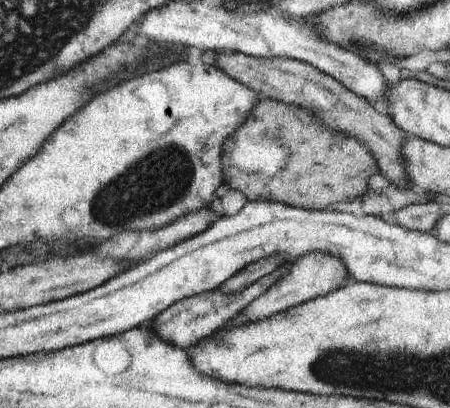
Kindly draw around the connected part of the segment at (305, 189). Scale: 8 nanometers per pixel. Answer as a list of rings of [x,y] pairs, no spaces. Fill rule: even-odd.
[[[274,100],[259,101],[255,107],[252,108],[247,120],[237,127],[237,130],[226,140],[223,147],[223,174],[224,183],[230,186],[233,190],[239,191],[248,201],[267,201],[280,202],[287,206],[294,206],[295,208],[304,208],[305,210],[326,210],[329,205],[336,202],[346,204],[358,199],[360,196],[369,191],[368,182],[373,175],[380,174],[380,168],[374,159],[371,152],[364,144],[361,144],[355,137],[350,134],[345,134],[341,131],[335,131],[326,124],[323,124],[314,114],[309,110],[305,110],[293,105],[283,104]]]

